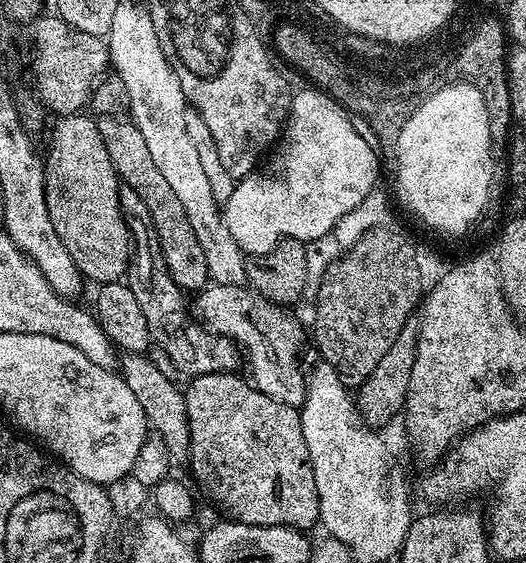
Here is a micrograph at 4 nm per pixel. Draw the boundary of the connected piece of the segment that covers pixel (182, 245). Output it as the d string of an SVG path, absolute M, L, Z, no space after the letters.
M101 116L97 118L99 136L103 136L103 144L107 144L107 156L111 156L111 164L117 170L117 177L126 186L130 186L147 204L158 232L162 246L162 255L166 267L175 284L184 292L200 292L210 281L207 272L207 260L203 256L203 248L199 248L199 240L195 240L195 231L187 221L187 212L183 212L183 204L171 192L171 184L163 180L159 168L155 168L155 160L151 160L151 152L147 152L147 143L143 141L143 132L131 120L121 116Z

